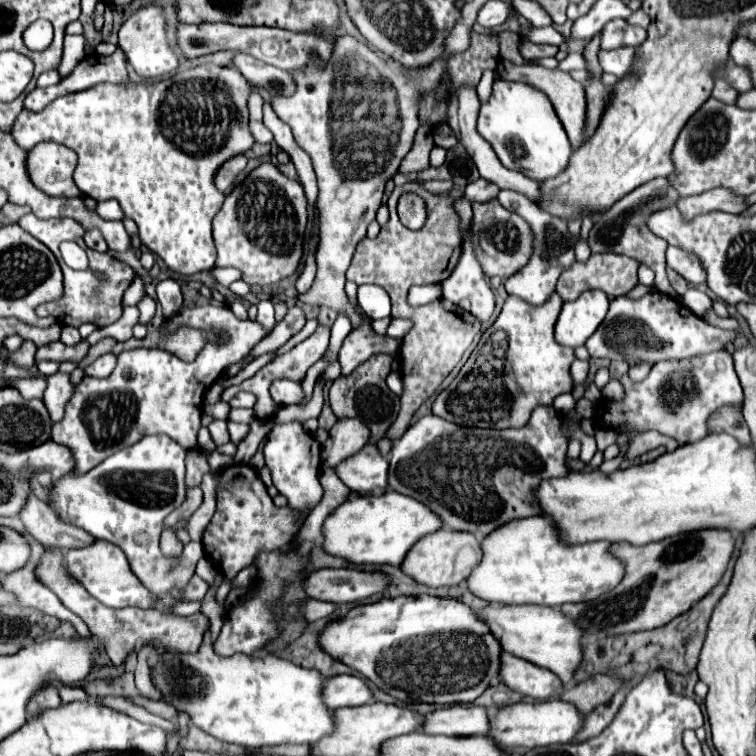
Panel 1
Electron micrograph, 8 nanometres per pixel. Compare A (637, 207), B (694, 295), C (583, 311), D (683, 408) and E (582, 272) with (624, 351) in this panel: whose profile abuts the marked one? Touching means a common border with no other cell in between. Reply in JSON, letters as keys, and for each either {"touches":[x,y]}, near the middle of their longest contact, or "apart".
{"A":{"touches":[667,294]},"B":{"touches":[690,309]},"C":{"touches":[599,324]},"D":{"touches":[688,358]},"E":{"touches":[618,296]}}

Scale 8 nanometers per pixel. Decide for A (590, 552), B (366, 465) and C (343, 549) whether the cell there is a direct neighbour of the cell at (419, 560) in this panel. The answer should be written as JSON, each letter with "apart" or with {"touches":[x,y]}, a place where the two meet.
{"A":{"touches":[478,563]},"B":"apart","C":{"touches":[420,539]}}

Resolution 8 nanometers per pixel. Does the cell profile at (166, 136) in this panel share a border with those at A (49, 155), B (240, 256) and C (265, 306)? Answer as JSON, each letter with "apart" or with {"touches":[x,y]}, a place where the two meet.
{"A":{"touches":[75,164]},"B":{"touches":[212,231]},"C":"apart"}

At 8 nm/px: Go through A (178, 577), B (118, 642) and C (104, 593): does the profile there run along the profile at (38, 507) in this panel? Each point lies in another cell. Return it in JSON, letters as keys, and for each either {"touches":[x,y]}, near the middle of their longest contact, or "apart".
{"A":{"touches":[69,523]},"B":{"touches":[55,548]},"C":{"touches":[81,547]}}

